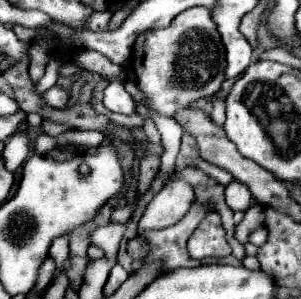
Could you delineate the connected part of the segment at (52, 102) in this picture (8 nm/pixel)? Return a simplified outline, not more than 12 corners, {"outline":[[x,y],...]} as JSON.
{"outline":[[59,86],[43,94],[49,106],[63,108],[67,106],[69,94]]}

